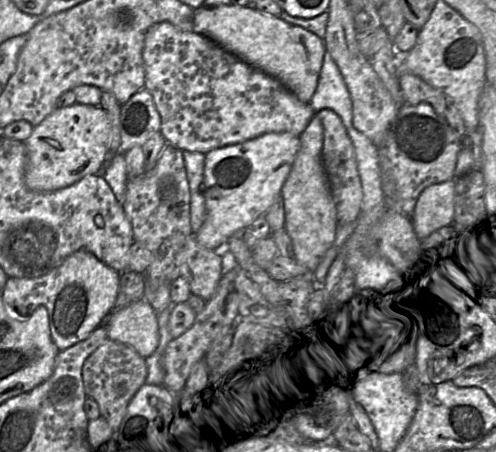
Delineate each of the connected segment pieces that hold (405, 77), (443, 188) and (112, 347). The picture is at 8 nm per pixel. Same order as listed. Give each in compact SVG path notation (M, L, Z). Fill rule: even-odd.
M410 73L401 74L398 81L405 103L417 105L426 102L433 107L438 115L444 117L450 100L441 91Z
M455 179L426 187L419 195L414 210L409 215L418 239L450 227L453 218Z
M107 339L84 362L82 377L87 397L93 398L99 405L100 413L117 432L136 392L146 383L148 368L146 360L131 346Z

